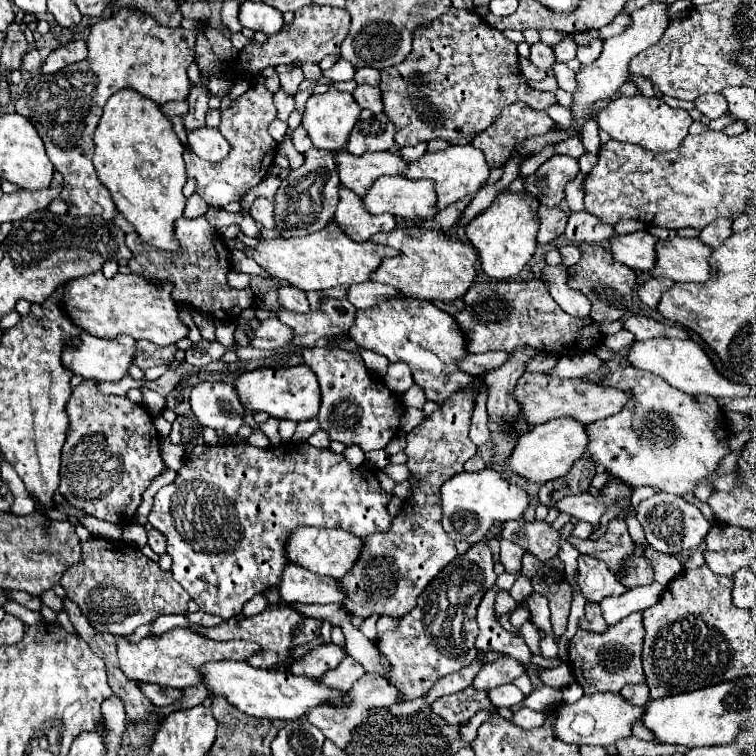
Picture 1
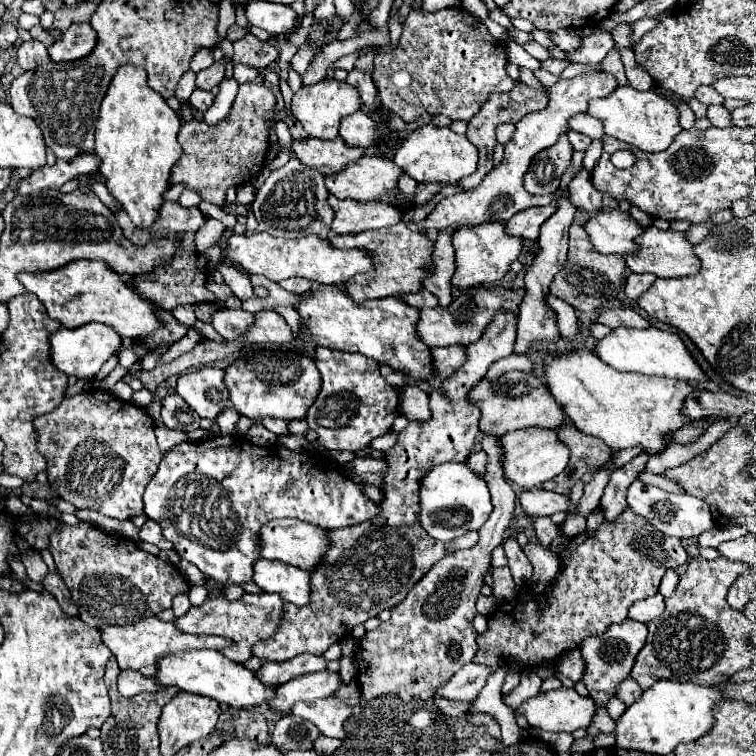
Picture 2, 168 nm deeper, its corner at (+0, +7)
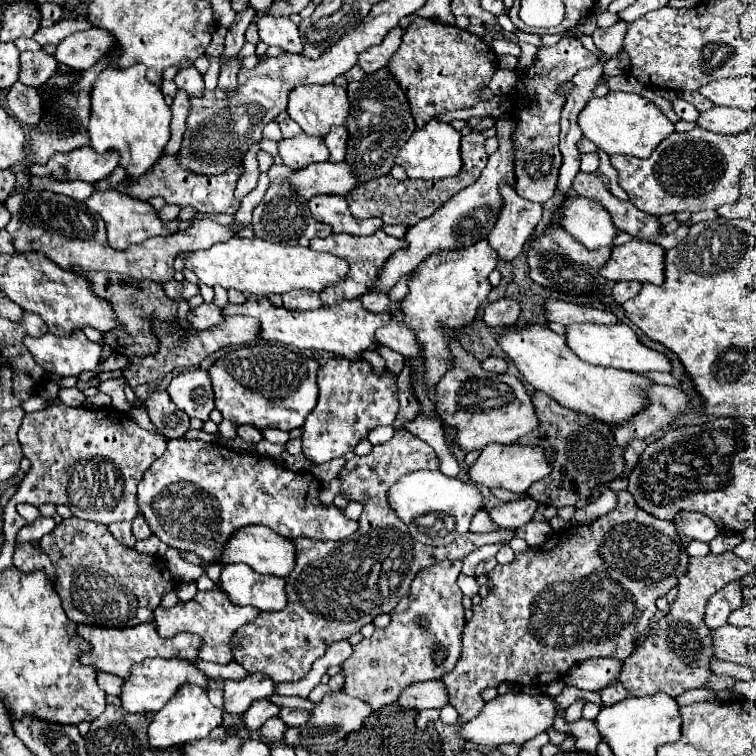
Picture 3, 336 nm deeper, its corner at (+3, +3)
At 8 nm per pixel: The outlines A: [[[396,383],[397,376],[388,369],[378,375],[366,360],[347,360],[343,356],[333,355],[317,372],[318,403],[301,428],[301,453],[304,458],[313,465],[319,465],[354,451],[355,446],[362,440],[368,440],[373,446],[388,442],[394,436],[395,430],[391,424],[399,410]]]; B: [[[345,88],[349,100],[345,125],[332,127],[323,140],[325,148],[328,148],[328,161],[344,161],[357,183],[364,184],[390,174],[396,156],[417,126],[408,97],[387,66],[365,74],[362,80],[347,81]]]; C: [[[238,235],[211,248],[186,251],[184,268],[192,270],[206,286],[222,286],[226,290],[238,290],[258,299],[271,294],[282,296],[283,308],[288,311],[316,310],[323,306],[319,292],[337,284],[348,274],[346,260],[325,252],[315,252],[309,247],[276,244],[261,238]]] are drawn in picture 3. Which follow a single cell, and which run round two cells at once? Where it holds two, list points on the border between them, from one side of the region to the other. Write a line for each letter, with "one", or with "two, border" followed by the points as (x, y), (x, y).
A: two, border (390, 425), (377, 425), (367, 434), (366, 438)
B: two, border (345, 125), (347, 139), (345, 141), (344, 160)
C: two, border (318, 293), (312, 290), (293, 290), (286, 292), (282, 296)

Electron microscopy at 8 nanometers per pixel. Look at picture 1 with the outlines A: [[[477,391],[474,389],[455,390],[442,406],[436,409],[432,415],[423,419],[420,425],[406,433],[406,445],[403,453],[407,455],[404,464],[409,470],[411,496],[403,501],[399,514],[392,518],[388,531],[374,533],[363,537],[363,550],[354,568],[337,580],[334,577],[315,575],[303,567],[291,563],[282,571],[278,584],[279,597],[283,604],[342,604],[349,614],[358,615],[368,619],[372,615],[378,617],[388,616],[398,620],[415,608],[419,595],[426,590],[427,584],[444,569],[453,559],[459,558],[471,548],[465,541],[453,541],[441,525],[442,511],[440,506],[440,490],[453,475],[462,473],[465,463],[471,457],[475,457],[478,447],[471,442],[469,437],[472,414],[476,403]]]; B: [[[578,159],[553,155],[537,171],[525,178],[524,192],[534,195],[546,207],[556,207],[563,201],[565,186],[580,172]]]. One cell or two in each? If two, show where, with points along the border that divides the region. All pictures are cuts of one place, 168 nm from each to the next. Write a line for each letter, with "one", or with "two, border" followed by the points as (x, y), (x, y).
A: two, border (338, 580), (345, 596), (342, 604)
B: one

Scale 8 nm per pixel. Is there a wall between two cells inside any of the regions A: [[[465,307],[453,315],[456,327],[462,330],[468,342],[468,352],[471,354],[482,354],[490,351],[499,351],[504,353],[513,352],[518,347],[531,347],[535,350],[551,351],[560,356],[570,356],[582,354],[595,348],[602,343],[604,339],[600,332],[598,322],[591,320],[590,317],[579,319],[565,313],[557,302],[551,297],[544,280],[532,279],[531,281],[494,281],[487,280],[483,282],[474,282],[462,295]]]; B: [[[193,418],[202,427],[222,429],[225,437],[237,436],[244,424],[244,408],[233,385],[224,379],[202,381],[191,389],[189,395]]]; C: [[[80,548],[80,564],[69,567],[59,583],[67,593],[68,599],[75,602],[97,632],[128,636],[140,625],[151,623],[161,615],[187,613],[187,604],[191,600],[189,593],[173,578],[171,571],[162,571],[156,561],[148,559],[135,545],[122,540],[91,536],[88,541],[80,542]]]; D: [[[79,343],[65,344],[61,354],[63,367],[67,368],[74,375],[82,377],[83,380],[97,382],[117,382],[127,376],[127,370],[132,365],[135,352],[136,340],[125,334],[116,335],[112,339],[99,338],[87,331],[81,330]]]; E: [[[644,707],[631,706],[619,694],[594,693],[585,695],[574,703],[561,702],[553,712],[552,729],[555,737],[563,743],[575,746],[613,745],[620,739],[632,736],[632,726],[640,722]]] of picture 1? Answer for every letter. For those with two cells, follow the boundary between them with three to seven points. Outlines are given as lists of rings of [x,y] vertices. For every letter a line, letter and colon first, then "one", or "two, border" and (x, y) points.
A: one
B: one
C: one
D: one
E: one

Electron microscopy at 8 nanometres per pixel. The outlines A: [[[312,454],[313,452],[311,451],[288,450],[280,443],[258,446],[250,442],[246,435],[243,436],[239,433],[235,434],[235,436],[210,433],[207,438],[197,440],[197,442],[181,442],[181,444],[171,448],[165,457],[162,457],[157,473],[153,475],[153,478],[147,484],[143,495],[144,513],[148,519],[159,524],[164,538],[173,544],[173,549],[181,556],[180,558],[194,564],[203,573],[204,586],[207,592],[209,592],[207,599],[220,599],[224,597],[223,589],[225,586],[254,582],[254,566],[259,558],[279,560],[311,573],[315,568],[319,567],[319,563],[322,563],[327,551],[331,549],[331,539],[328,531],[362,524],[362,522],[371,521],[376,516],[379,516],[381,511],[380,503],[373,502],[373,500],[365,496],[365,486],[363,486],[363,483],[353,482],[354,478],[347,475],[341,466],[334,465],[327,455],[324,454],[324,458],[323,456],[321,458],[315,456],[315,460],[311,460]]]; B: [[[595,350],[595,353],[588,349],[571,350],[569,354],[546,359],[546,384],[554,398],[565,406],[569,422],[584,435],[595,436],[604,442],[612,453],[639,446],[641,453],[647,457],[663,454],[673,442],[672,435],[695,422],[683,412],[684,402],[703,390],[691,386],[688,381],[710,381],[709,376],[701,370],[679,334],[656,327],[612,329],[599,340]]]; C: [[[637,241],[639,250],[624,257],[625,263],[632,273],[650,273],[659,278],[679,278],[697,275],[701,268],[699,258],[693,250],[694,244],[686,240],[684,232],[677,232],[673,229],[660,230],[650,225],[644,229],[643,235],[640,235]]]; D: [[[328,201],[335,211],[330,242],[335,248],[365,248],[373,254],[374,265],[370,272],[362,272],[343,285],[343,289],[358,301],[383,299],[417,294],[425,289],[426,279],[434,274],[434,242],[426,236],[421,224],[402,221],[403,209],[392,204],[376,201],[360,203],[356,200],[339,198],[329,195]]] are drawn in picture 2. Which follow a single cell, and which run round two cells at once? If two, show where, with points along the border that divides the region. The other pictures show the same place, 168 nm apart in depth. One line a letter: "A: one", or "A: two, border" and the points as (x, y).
A: two, border (327, 531), (320, 525), (296, 517), (275, 518), (259, 531), (262, 557)
B: two, border (595, 352), (600, 359), (620, 371), (636, 371), (687, 381)
C: one
D: two, border (401, 221), (399, 220), (393, 225), (367, 229), (357, 233), (332, 234)

